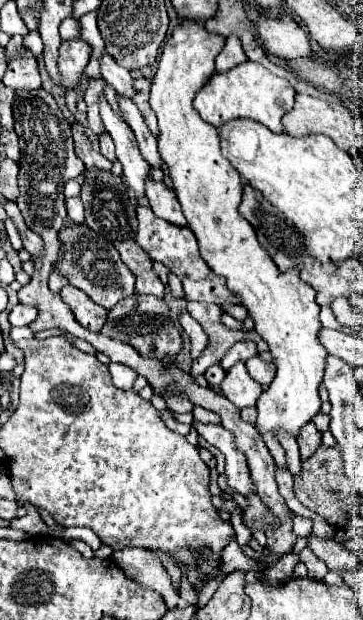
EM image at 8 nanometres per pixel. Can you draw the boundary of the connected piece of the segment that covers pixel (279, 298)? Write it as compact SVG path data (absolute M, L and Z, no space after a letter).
M180 19L172 37L164 43L160 63L150 87L150 105L158 115L160 135L158 151L168 165L168 173L182 205L188 227L194 231L200 255L206 265L226 279L230 291L242 297L242 305L254 319L254 329L270 345L276 357L278 373L268 391L256 403L260 433L284 429L298 435L304 423L320 411L318 385L324 373L326 351L318 339L320 331L320 305L314 301L314 289L300 279L298 269L280 271L264 247L256 239L252 225L240 215L238 205L242 199L242 181L238 171L220 153L218 129L202 121L192 107L196 91L214 73L214 59L224 49L222 35L208 33L198 21Z

